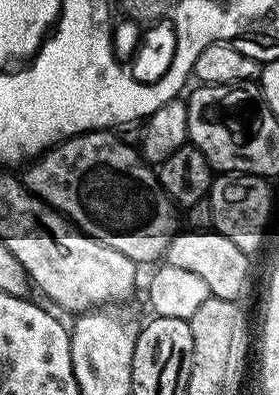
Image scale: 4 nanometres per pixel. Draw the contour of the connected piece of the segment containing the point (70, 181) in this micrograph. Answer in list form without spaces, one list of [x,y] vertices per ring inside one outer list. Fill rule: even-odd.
[[[88,130],[85,134],[75,134],[65,142],[58,142],[28,167],[30,170],[23,174],[23,181],[32,194],[54,210],[61,211],[84,234],[115,248],[115,252],[123,252],[123,256],[132,262],[156,263],[164,255],[174,234],[178,233],[179,210],[165,194],[156,169],[134,147],[132,150],[123,139],[113,134],[116,133],[109,130]]]

